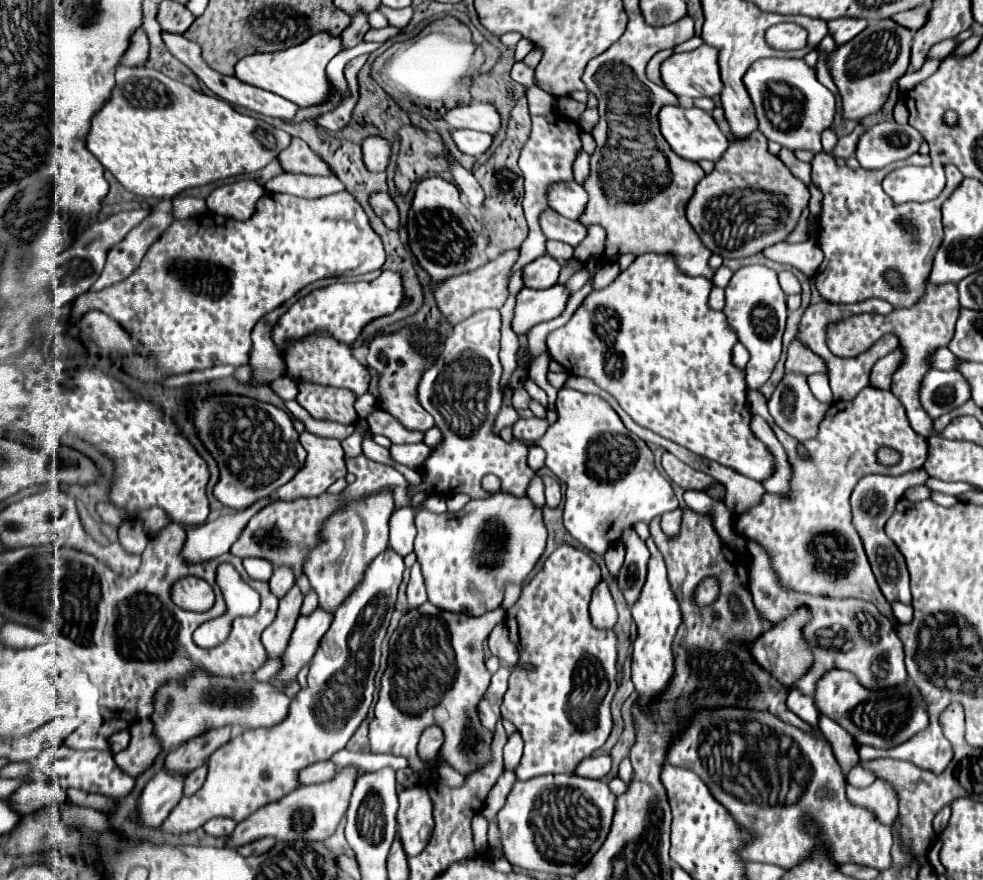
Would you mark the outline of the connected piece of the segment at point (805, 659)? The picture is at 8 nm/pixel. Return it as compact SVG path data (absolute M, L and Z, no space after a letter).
M801 611L799 617L791 617L791 619L785 619L777 625L773 625L773 629L767 631L767 635L759 637L757 641L753 641L749 645L749 651L753 651L753 657L765 669L773 671L773 675L777 675L781 679L781 683L787 683L787 687L791 687L791 689L797 687L797 681L811 665L811 653L807 651L805 641L801 639L801 627L807 623L807 619L809 619L807 611Z

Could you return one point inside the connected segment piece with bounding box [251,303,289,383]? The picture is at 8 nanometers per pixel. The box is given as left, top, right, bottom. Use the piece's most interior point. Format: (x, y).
(268, 365)

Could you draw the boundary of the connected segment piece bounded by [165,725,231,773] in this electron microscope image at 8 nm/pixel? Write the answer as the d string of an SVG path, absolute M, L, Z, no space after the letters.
M217 727L211 731L205 731L205 735L199 735L195 739L189 739L175 749L165 759L165 769L173 773L189 773L205 763L205 759L217 751L221 745L225 745L231 739L231 727Z

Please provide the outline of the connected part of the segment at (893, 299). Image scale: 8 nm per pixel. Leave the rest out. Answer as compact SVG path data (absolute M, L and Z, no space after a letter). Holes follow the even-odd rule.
M817 153L813 157L811 181L823 193L819 215L819 247L825 253L825 261L815 275L815 287L825 301L857 303L871 297L881 297L895 309L901 309L913 307L925 295L935 253L943 243L941 205L953 195L965 177L957 167L945 165L947 187L937 199L897 205L881 189L881 181L887 173L905 165L931 165L931 157L913 153L909 159L891 163L889 167L877 171L853 171L847 165L837 167L835 159L827 153ZM887 269L901 271L907 291L891 289L883 281L883 271Z

